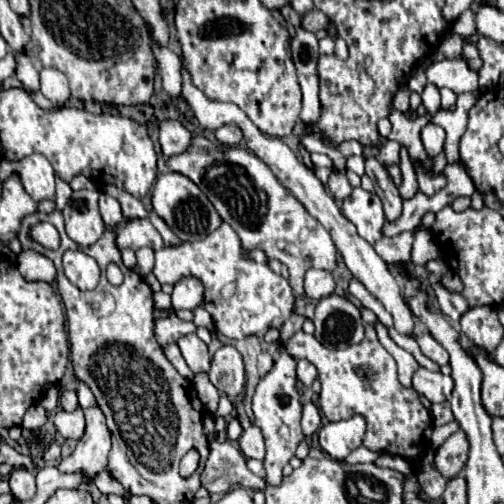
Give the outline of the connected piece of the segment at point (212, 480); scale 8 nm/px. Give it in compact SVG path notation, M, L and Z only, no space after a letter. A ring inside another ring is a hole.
M210 442L210 456L206 460L204 472L200 476L202 486L208 494L224 494L234 486L244 486L252 490L266 490L264 478L252 474L246 468L246 460L240 450L230 442Z

